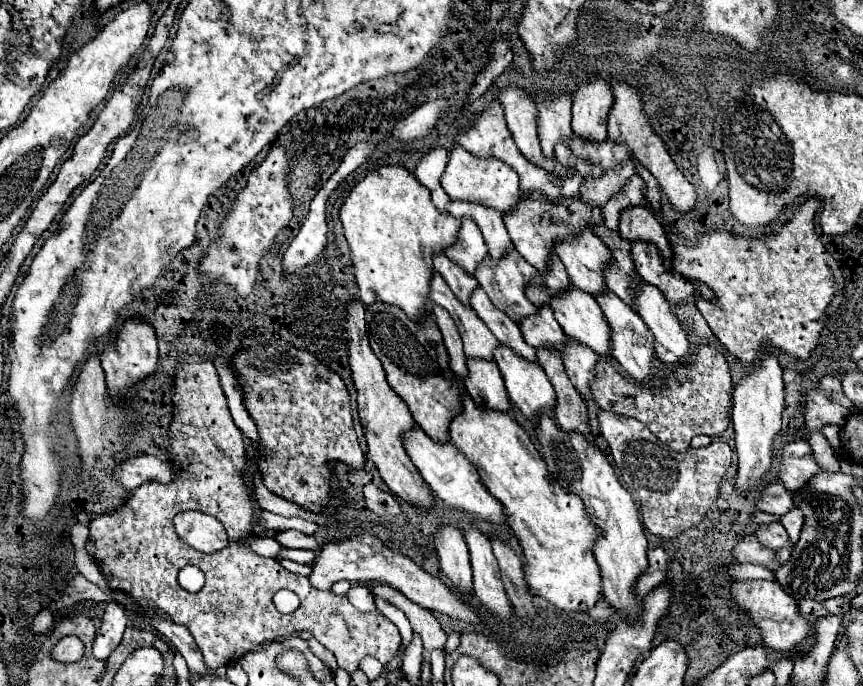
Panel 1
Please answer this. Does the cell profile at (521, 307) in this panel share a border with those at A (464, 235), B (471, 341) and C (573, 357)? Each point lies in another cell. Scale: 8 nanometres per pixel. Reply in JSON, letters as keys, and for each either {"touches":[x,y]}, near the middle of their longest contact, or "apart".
{"A":{"touches":[478,264]},"B":"apart","C":"apart"}

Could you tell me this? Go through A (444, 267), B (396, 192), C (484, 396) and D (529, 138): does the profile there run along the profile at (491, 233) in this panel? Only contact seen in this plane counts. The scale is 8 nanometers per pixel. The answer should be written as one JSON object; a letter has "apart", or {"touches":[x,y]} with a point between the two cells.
{"A":"apart","B":{"touches":[453,215]},"C":"apart","D":"apart"}

